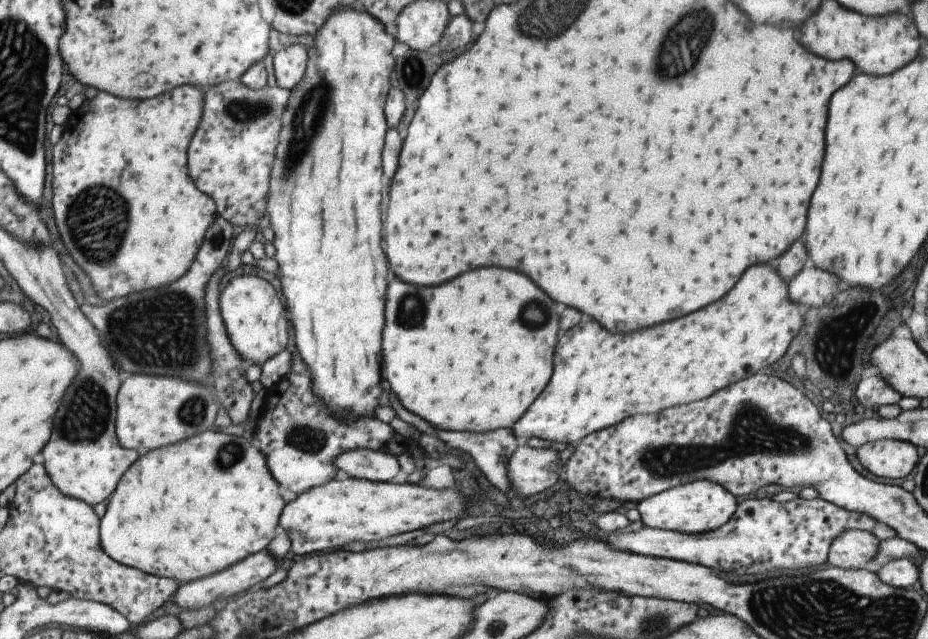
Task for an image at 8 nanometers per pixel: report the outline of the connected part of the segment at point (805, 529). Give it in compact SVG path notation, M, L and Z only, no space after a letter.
M768 496L742 500L736 504L735 512L725 524L705 533L685 534L641 527L634 532L625 530L605 534L601 540L615 550L700 564L709 570L732 571L739 576L753 576L775 569L821 566L827 561L831 540L839 536L841 530L871 533L875 525L873 518L837 508L823 498L807 500L795 497L777 503Z

